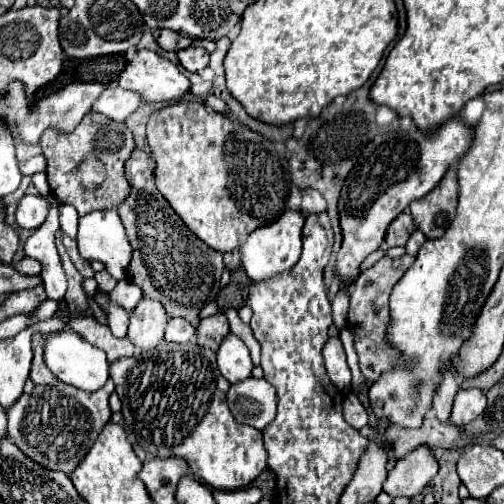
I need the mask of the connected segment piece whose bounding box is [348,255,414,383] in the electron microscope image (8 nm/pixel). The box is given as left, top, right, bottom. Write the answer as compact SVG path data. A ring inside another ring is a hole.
M402 255L398 259L384 257L358 277L350 293L348 327L354 333L354 347L360 359L360 371L370 383L374 383L374 379L378 379L382 371L388 371L390 363L398 363L398 351L390 351L390 347L386 347L386 323L390 321L388 297L396 281L406 273L406 269L410 269L412 263L414 263L412 255Z

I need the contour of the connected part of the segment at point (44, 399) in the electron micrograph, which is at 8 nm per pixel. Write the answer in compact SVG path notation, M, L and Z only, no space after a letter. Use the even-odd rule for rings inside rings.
M112 379L106 381L106 387L98 391L78 391L62 381L50 387L34 387L30 395L22 395L18 403L10 409L10 439L22 447L30 459L38 465L54 471L70 473L74 467L84 459L86 451L94 445L98 431L110 421L110 407L108 397L114 391Z

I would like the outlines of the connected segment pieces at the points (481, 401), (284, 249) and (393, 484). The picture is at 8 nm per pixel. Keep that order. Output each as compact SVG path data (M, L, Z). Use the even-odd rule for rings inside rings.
M460 389L454 397L450 421L452 425L466 425L486 409L486 395L478 389Z
M286 211L278 221L260 227L258 231L248 235L240 253L242 253L242 267L252 283L260 283L274 275L290 271L298 263L302 253L302 239L300 239L302 225L304 225L304 217L298 211Z
M418 447L416 451L408 453L404 459L396 461L394 469L388 473L382 491L394 497L416 497L424 491L430 479L436 475L438 463L434 455L426 447Z

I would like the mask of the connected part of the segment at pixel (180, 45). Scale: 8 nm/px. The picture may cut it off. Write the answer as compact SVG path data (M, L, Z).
M158 29L158 31L154 31L154 39L156 39L156 43L164 51L180 51L180 49L186 49L192 43L192 39L188 39L184 35L178 35L178 33L170 31L170 29Z

